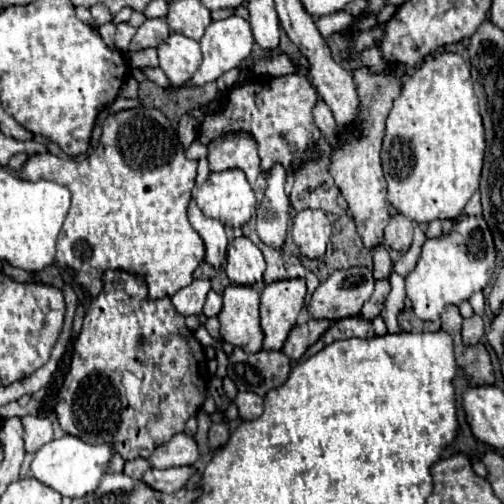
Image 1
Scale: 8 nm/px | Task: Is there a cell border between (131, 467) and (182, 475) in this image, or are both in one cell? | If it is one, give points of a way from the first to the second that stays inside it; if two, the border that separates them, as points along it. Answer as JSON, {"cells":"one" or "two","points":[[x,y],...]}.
{"cells":"two","points":[[142,479],[142,477],[152,467]]}

